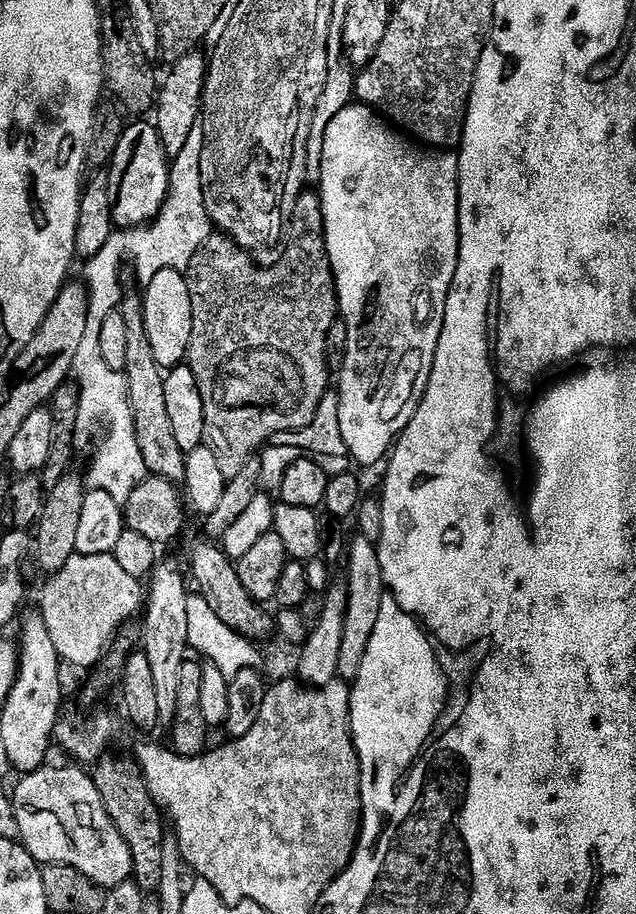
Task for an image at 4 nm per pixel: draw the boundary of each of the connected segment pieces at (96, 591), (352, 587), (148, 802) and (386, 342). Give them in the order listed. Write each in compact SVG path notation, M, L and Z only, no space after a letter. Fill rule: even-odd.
M110 554L71 556L62 570L51 573L45 580L48 581L40 592L38 610L46 622L46 630L50 630L54 650L58 650L61 661L76 668L95 669L123 629L120 627L146 604L141 581L130 578Z
M357 535L355 539L347 545L346 551L348 609L344 619L342 650L338 654L338 677L344 682L356 679L362 658L366 658L366 646L370 646L370 634L374 634L374 626L378 626L378 610L382 610L382 598L386 591L377 545L371 544L362 535Z
M112 755L101 756L90 775L98 786L98 794L102 794L110 822L114 822L118 834L126 838L126 846L130 846L132 879L145 894L155 893L158 882L162 882L162 846L166 835L166 817L160 805L154 802L144 781L144 773L140 771L135 759L128 757L127 760L124 756Z
M353 102L346 106L346 110L342 110L342 114L335 116L334 122L330 122L330 127L326 130L318 195L324 211L324 241L336 279L336 296L340 300L338 312L342 317L342 328L344 324L345 330L348 331L348 349L344 352L344 365L340 368L338 386L338 419L342 426L342 437L346 440L348 456L357 465L376 464L380 459L381 463L391 453L398 437L406 430L410 418L414 418L430 382L434 354L438 350L438 338L442 334L442 322L446 314L446 302L452 289L460 253L460 158L452 150L425 150L407 135L389 127L369 105Z

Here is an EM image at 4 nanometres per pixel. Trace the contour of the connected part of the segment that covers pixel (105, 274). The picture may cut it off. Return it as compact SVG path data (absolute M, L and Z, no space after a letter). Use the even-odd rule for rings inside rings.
M197 126L186 141L182 154L171 161L168 173L168 197L155 220L143 228L117 229L98 254L86 261L85 287L88 290L86 335L74 360L74 383L80 392L79 427L86 430L91 424L104 428L104 437L92 456L86 480L92 488L110 494L110 498L127 502L130 494L149 475L135 438L134 418L128 401L127 378L123 372L115 372L102 358L100 343L102 324L108 314L119 309L124 293L120 284L120 272L126 256L132 258L141 285L148 285L151 278L162 269L187 271L194 254L213 235L214 225L204 205L204 191L200 177L200 159L204 135Z

